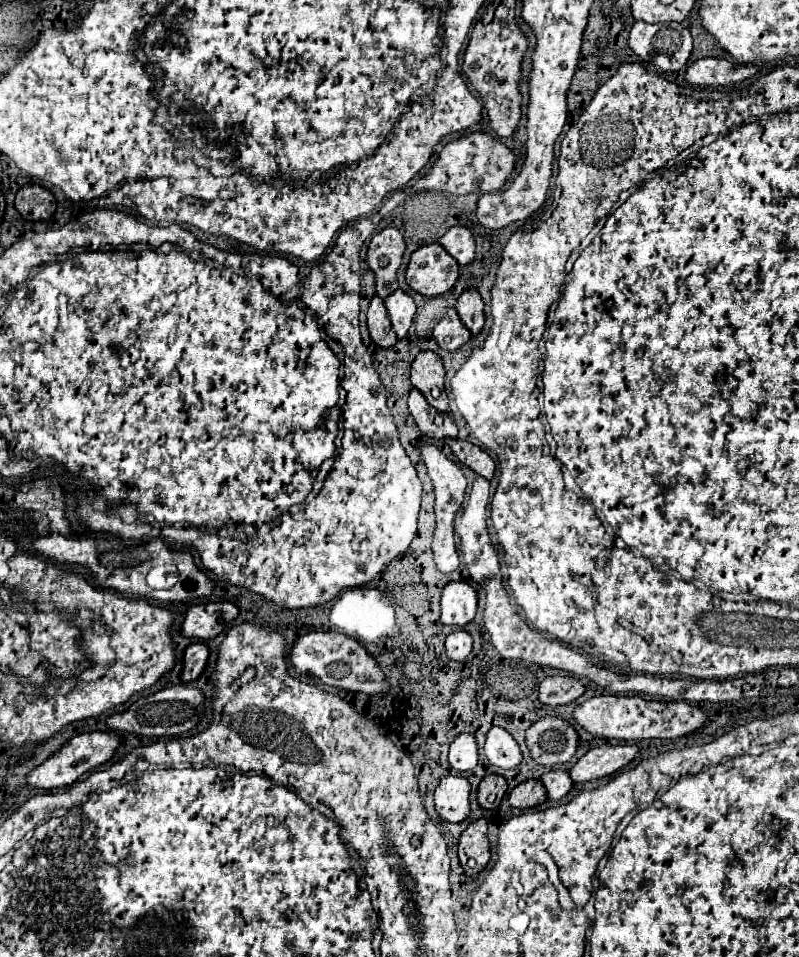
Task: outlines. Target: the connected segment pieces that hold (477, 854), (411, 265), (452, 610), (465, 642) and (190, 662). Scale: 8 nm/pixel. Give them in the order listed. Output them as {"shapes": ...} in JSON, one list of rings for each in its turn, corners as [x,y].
{"shapes":[[[[478,818],[468,824],[460,834],[458,858],[466,876],[476,876],[490,860],[490,846],[486,838],[486,818]]],[[[434,242],[412,252],[406,268],[406,282],[414,292],[438,296],[454,286],[458,280],[458,270],[458,262],[454,262],[454,258],[450,258],[450,254],[446,254],[446,250]]],[[[448,582],[440,598],[440,622],[450,626],[466,626],[476,614],[478,594],[466,582]]],[[[456,630],[446,638],[446,654],[450,660],[464,662],[472,650],[472,638],[466,630]]],[[[190,644],[184,650],[184,666],[180,672],[180,680],[182,682],[196,680],[202,674],[206,660],[208,660],[208,646],[206,644]]]]}

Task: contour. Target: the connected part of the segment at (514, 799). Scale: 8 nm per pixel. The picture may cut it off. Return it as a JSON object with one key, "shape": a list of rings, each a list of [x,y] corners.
{"shape":[[[526,780],[508,792],[508,802],[514,808],[534,808],[546,800],[546,790],[540,780]]]}

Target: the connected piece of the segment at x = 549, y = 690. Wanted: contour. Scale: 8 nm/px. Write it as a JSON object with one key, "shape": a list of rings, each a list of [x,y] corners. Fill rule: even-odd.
{"shape":[[[550,676],[544,678],[538,686],[538,700],[548,706],[570,704],[584,694],[584,686],[578,678],[572,676]]]}

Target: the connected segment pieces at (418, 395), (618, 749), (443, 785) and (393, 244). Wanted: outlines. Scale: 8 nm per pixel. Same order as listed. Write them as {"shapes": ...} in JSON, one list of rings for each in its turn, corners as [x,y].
{"shapes":[[[[412,388],[412,390],[410,390],[408,408],[410,408],[410,414],[414,416],[418,428],[420,428],[426,436],[436,438],[436,440],[456,438],[458,428],[456,428],[454,420],[450,418],[450,414],[442,414],[442,412],[434,410],[434,408],[426,402],[426,398],[422,398],[422,392],[420,392],[418,388]]],[[[618,744],[618,746],[596,746],[588,750],[572,768],[570,778],[572,782],[586,782],[596,780],[602,776],[610,776],[612,772],[620,770],[628,762],[634,760],[638,746]]],[[[444,776],[434,792],[436,812],[446,822],[462,822],[468,812],[470,796],[470,782],[462,776]]],[[[384,228],[368,244],[368,264],[376,274],[376,294],[386,298],[398,288],[396,270],[402,264],[402,254],[406,250],[404,236],[398,228]]]]}

